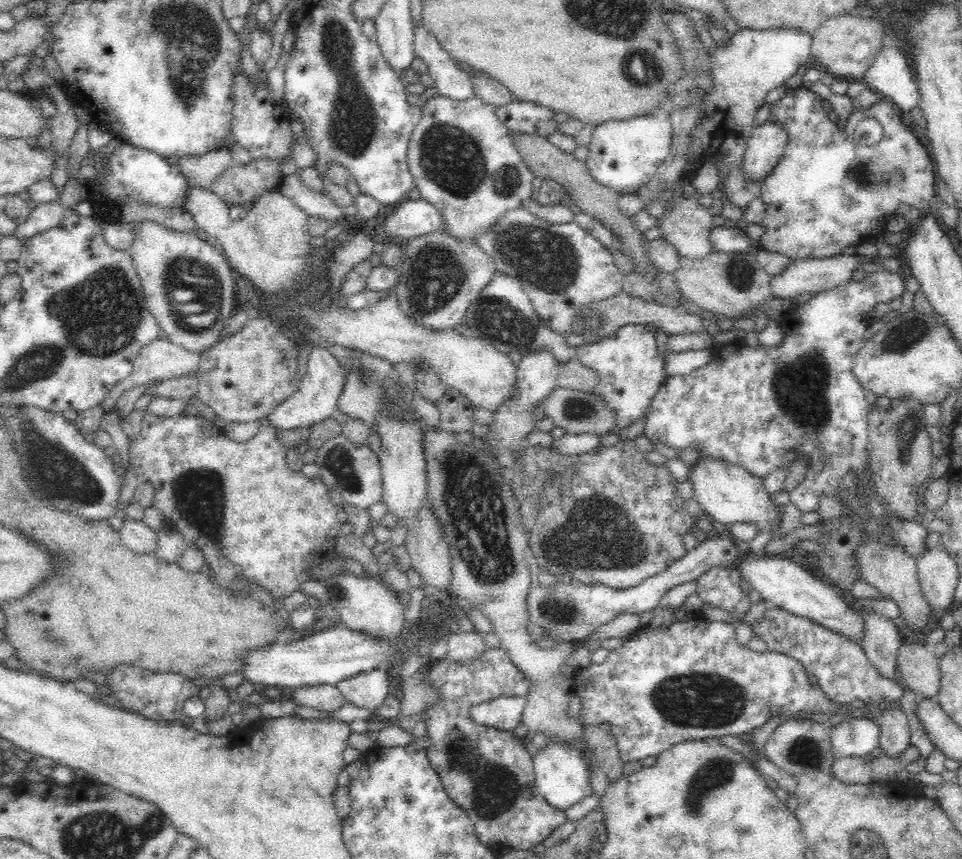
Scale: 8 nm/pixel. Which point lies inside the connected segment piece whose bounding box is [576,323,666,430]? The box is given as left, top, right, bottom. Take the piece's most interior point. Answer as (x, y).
(630, 372)

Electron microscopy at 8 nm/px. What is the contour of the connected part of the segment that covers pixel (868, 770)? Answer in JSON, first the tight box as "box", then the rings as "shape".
{"box":[830,756,873,785],"shape":[[[837,756],[830,771],[843,784],[858,785],[873,782],[871,760],[865,757]]]}

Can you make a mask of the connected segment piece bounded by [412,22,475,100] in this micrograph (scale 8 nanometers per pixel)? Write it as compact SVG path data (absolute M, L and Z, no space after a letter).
M421 22L414 28L412 42L414 54L425 62L438 95L452 100L466 100L475 95L470 75L440 46L436 37Z

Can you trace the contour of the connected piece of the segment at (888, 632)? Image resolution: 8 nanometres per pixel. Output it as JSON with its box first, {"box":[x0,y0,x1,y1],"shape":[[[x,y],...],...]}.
{"box":[861,610,905,680],"shape":[[[869,610],[864,620],[864,637],[861,646],[868,661],[884,678],[894,680],[898,652],[905,638],[898,632],[891,619]]]}

